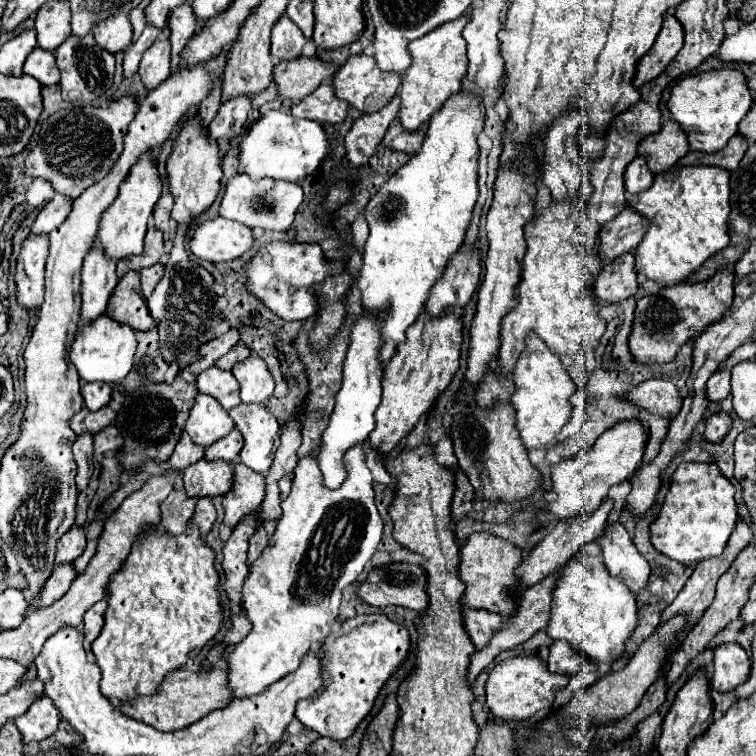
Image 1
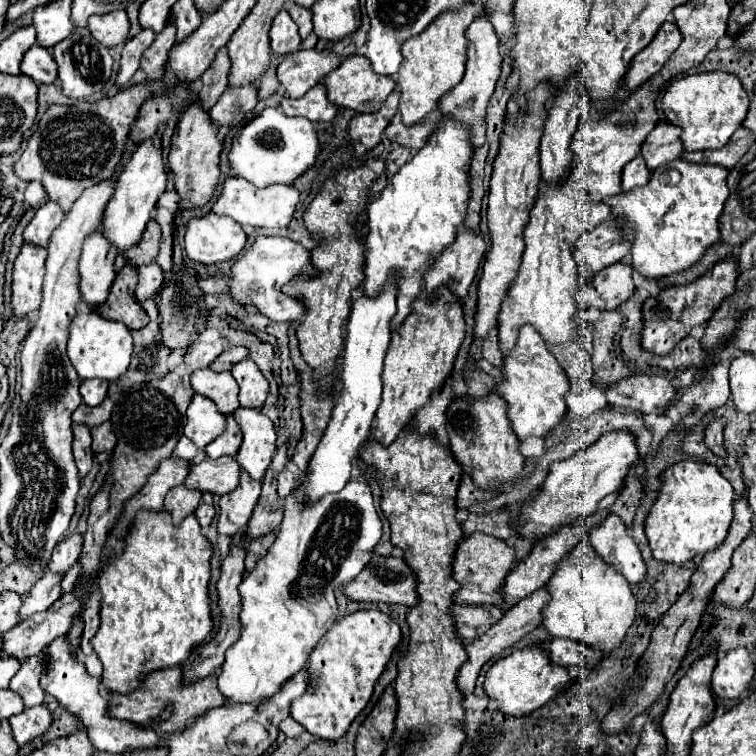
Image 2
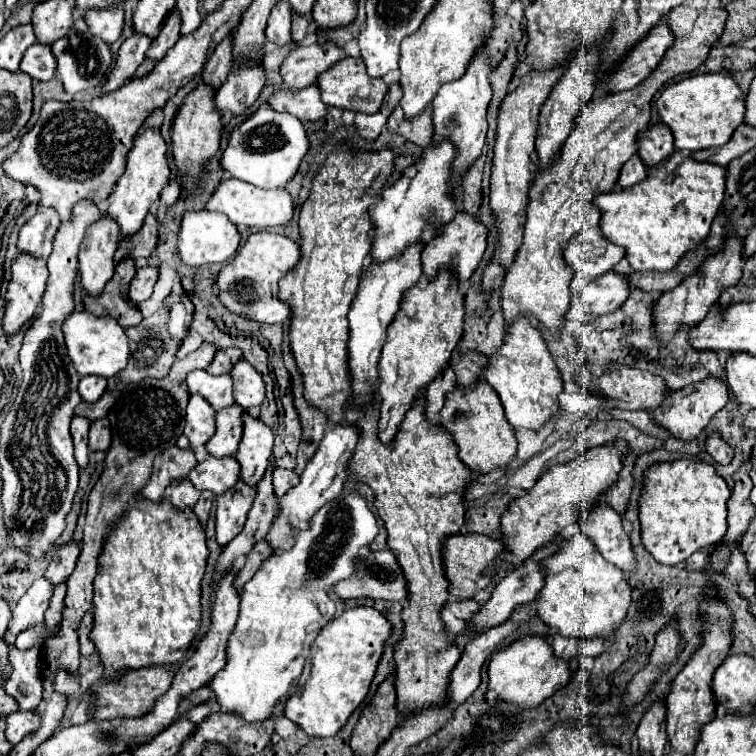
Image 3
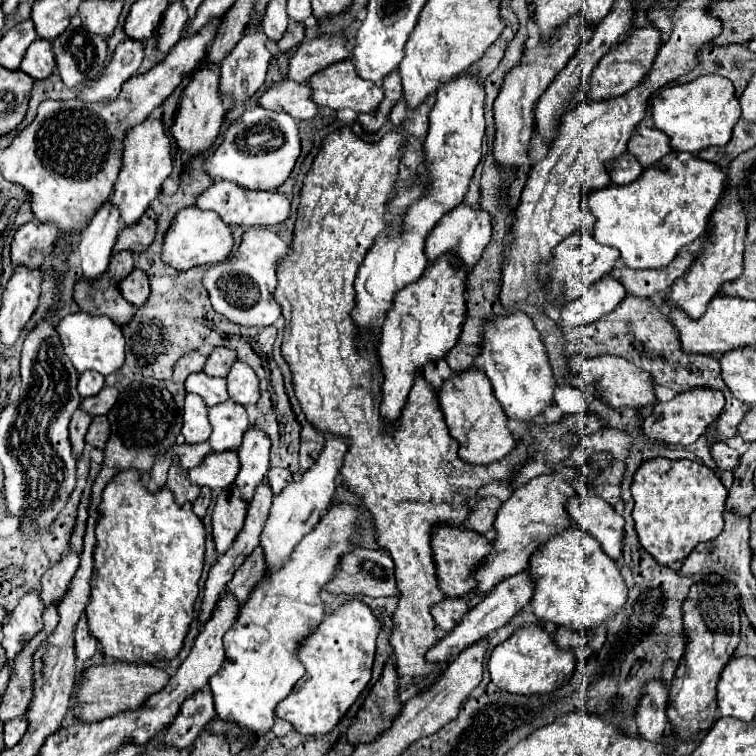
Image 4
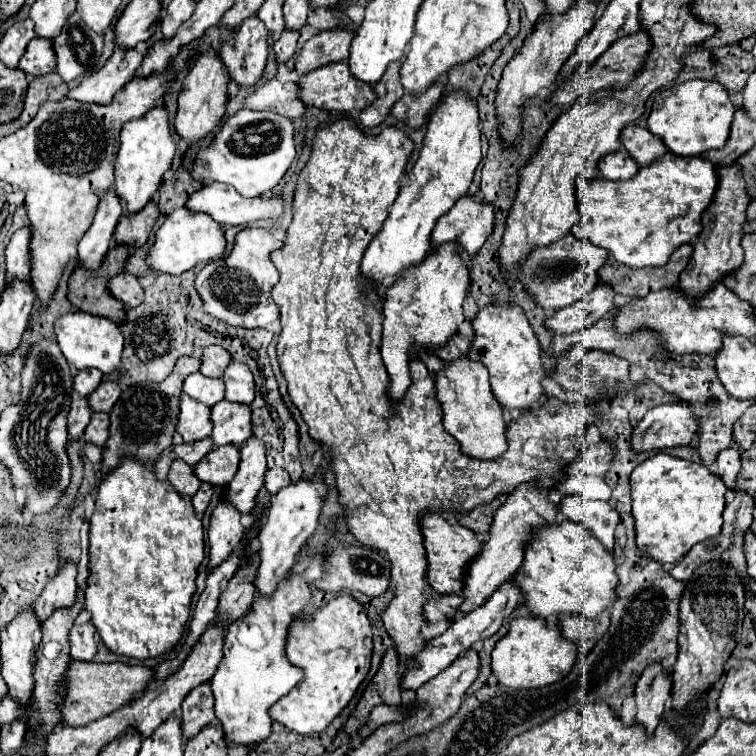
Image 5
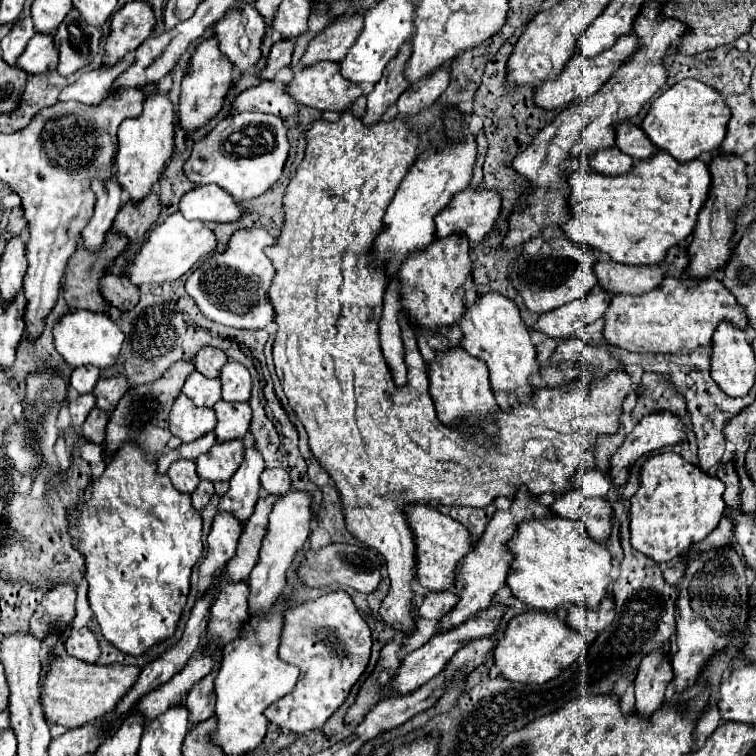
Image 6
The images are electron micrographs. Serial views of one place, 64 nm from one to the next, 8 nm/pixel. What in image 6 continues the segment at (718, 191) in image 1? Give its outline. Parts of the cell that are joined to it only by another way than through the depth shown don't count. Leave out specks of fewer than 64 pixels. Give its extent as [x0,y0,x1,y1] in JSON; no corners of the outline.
[562,150,712,266]

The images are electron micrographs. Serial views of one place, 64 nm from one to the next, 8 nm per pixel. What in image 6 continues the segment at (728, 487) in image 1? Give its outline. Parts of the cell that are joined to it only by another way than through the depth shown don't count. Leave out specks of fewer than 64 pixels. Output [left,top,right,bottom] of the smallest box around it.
[630,452,724,562]

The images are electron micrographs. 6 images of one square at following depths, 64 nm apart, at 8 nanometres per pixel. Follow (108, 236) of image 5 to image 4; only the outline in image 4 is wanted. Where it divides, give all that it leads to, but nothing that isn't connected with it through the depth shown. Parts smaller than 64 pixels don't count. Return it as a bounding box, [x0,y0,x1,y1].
[78,120,172,282]

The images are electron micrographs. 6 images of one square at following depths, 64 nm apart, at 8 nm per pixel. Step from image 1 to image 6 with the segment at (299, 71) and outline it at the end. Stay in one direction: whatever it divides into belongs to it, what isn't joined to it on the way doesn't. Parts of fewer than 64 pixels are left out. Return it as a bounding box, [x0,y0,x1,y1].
[302,16,362,68]

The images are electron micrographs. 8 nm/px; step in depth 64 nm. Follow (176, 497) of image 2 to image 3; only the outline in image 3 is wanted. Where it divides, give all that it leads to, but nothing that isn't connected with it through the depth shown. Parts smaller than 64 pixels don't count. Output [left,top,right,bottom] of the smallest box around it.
[164,478,200,510]

